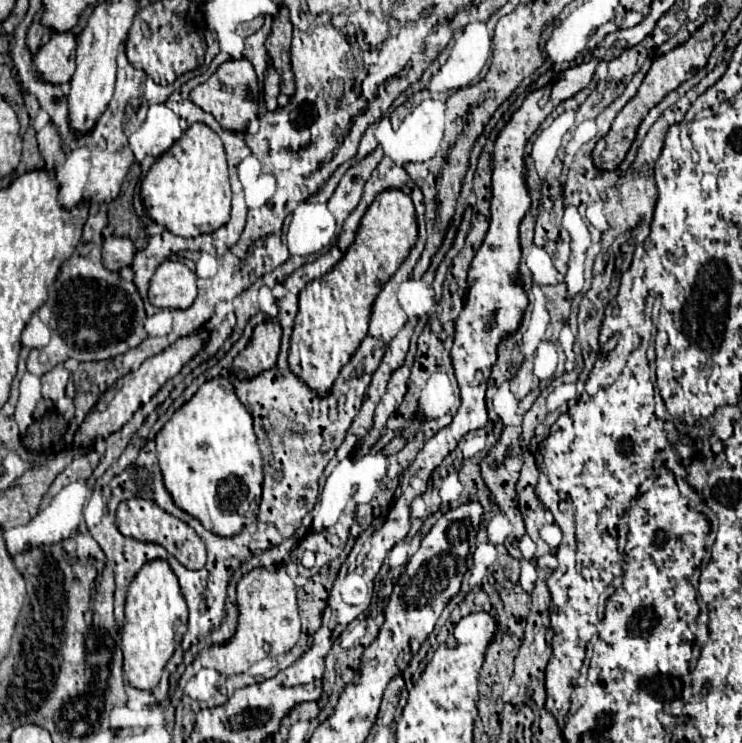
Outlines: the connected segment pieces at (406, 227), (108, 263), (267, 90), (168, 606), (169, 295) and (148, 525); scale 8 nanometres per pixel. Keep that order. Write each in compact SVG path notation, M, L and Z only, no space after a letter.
M383 191L367 209L355 243L347 255L321 279L299 293L299 311L291 335L289 367L317 395L325 397L341 369L351 361L369 331L373 303L417 243L417 215L411 199L401 191Z
M107 237L103 243L103 265L109 271L129 267L135 257L135 245L125 237Z
M269 67L265 77L265 87L263 87L263 99L265 99L267 111L277 109L277 97L279 97L279 75L273 67Z
M167 561L145 563L139 575L129 585L125 603L125 627L121 637L121 649L125 657L123 673L135 689L155 689L161 681L167 661L181 645L187 633L187 605L181 595L179 583Z
M163 261L149 285L149 301L163 309L187 309L197 297L197 275L179 261Z
M127 499L123 503L119 503L117 507L117 529L121 531L121 535L137 539L141 543L157 543L161 547L165 547L181 565L185 565L187 569L203 569L205 567L205 545L203 541L195 535L195 531L179 521L177 517L165 513L163 509L159 509L153 501L147 499Z

